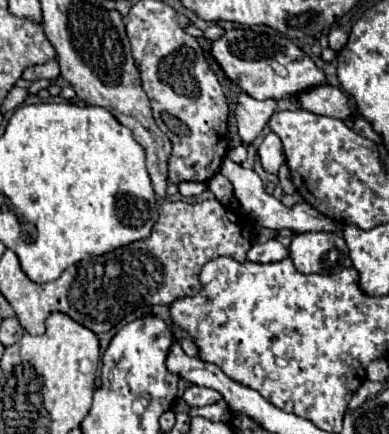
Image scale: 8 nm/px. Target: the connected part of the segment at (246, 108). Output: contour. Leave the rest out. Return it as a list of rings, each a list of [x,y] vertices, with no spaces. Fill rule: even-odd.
[[[242,93],[238,97],[238,107],[236,107],[236,123],[238,123],[238,133],[244,143],[252,143],[260,131],[266,127],[268,119],[276,111],[276,101],[274,99],[252,99],[250,95]]]

